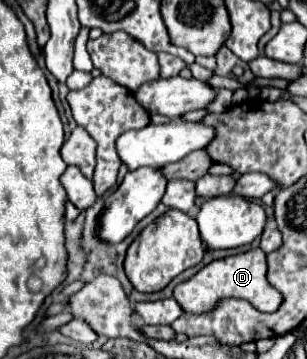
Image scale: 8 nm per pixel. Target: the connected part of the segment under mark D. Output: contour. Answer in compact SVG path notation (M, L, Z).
M255 248L255 250L235 254L223 260L213 260L203 270L199 270L193 278L177 284L173 290L173 298L179 302L179 306L185 312L191 312L191 314L213 312L217 304L227 298L249 300L261 312L275 312L281 304L281 296L275 288L271 288L271 284L265 278L265 272L267 272L265 252L261 248Z

